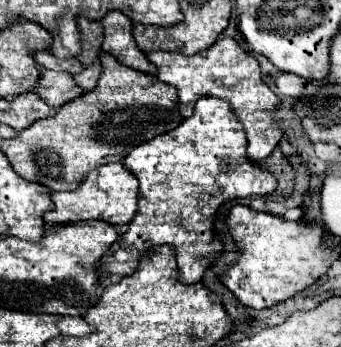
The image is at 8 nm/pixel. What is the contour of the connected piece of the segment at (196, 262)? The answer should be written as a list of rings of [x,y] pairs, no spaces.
[[[212,96],[200,98],[194,114],[180,122],[180,126],[142,142],[122,160],[140,182],[138,210],[116,248],[98,262],[102,274],[132,274],[136,270],[136,256],[154,244],[168,244],[176,254],[180,282],[196,284],[208,268],[210,258],[222,250],[216,248],[212,236],[216,208],[230,198],[266,196],[274,192],[276,178],[246,158],[244,128],[228,106]]]

